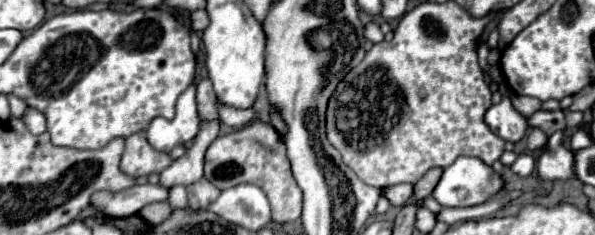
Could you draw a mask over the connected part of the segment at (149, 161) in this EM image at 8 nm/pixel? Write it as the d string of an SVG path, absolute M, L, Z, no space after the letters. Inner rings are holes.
M138 131L126 139L120 169L126 175L138 179L150 173L162 173L166 167L170 167L170 163L170 155L156 151L146 139L146 131Z

